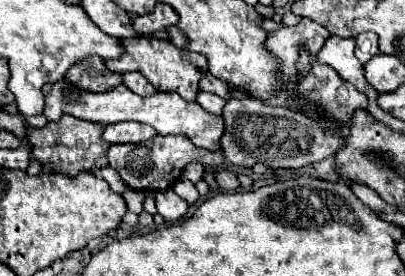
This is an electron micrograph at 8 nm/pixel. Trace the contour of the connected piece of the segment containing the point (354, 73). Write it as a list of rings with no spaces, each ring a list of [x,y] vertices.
[[[329,36],[327,44],[317,52],[319,64],[331,66],[345,82],[353,84],[359,92],[363,92],[369,100],[369,112],[377,116],[381,110],[377,106],[377,96],[379,92],[371,88],[363,76],[363,64],[355,58],[355,40],[353,38],[339,38],[339,36]]]

